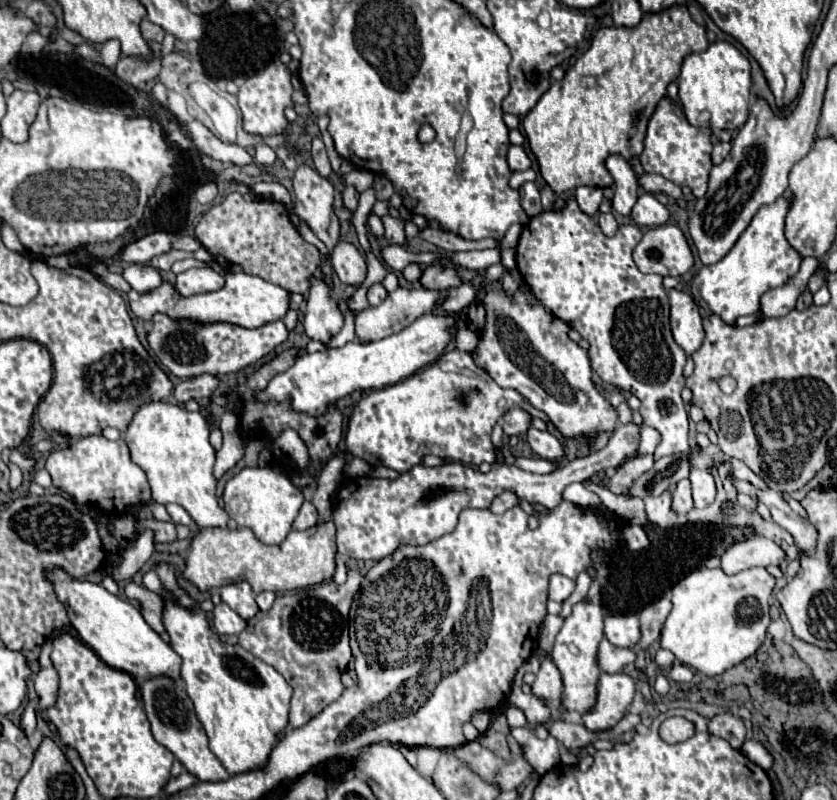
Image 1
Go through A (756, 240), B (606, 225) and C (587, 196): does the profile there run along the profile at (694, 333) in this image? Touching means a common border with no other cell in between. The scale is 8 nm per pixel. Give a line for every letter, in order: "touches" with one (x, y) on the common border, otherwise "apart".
A: touches (694, 300)
B: apart
C: apart

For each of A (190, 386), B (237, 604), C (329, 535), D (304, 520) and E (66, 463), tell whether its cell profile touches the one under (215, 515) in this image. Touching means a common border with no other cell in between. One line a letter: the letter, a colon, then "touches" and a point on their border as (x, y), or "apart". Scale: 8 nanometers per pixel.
A: touches (177, 403)
B: apart
C: touches (214, 526)
D: apart
E: touches (138, 465)

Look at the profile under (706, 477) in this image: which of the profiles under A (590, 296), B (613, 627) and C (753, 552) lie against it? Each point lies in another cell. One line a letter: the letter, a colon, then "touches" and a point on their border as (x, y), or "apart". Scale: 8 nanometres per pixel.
A: touches (701, 468)
B: apart
C: apart

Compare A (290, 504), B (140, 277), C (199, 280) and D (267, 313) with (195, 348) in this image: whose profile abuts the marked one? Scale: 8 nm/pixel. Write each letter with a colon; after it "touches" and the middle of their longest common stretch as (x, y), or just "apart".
A: apart
B: apart
C: apart
D: touches (213, 322)

